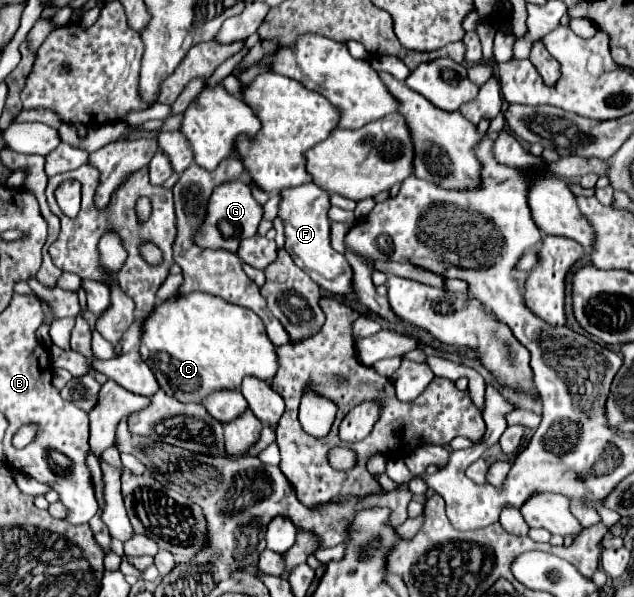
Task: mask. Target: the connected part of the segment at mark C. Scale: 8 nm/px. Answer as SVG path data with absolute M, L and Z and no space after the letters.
M199 291L189 293L185 297L169 299L159 307L155 307L155 311L151 311L151 315L143 323L143 337L139 351L143 361L153 371L159 387L181 403L201 403L213 391L239 389L241 381L249 375L271 383L279 369L275 345L269 341L265 325L259 315Z

